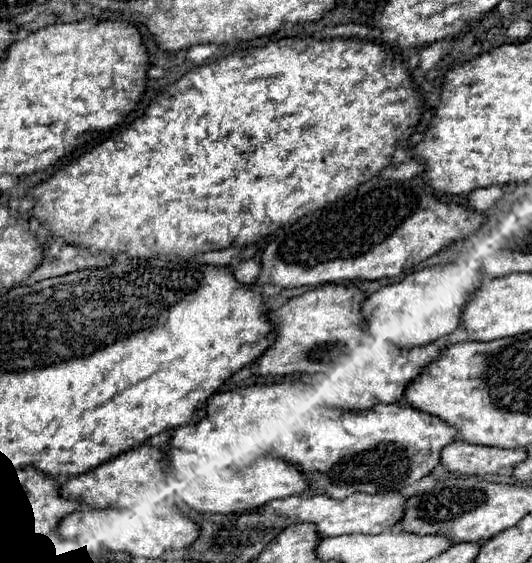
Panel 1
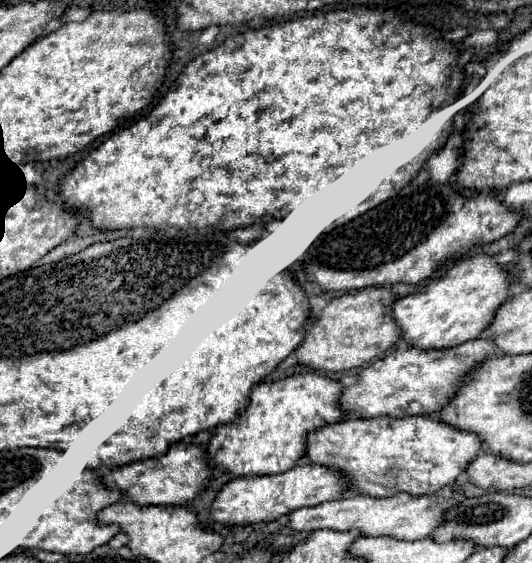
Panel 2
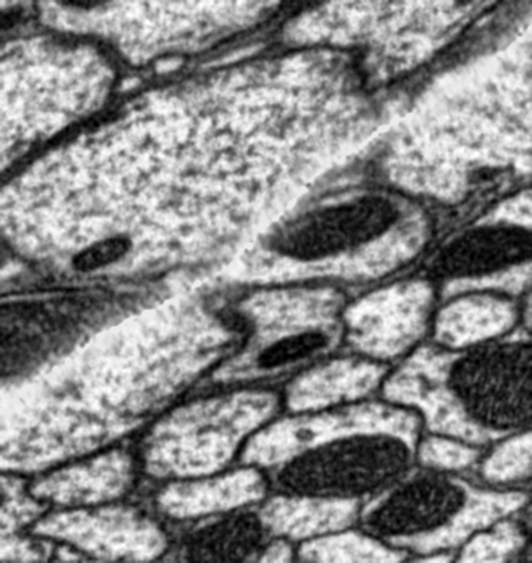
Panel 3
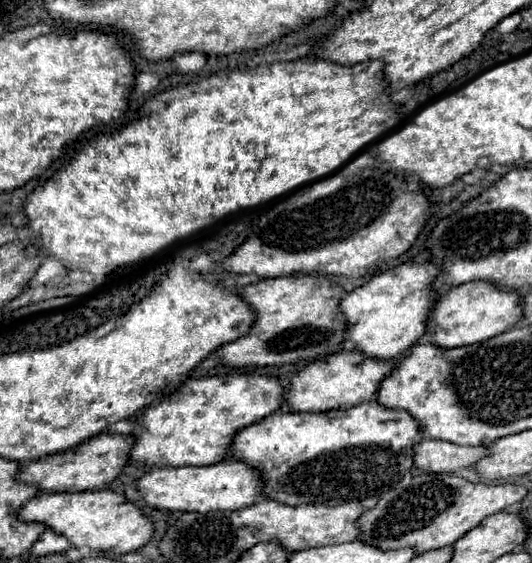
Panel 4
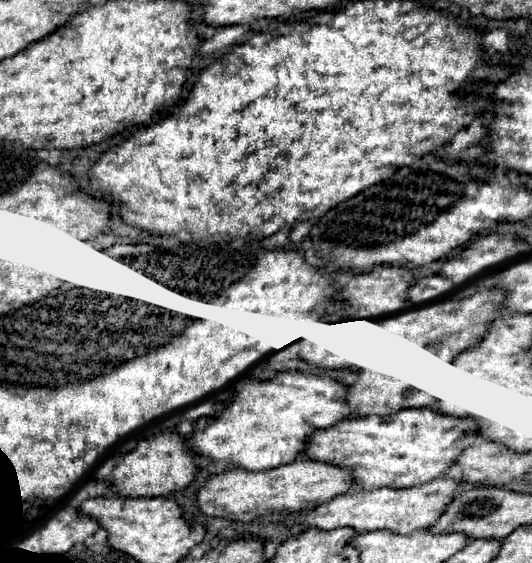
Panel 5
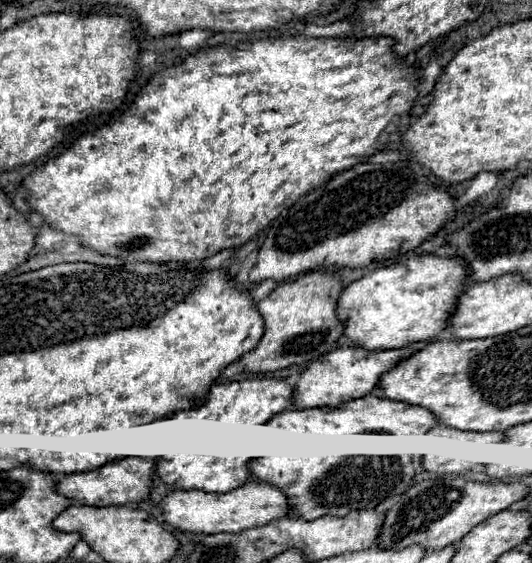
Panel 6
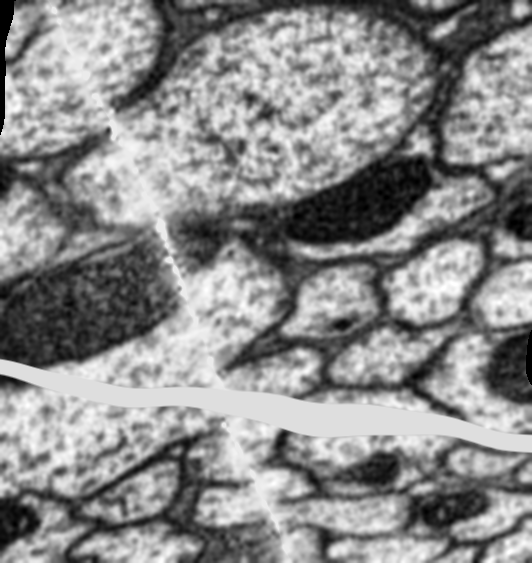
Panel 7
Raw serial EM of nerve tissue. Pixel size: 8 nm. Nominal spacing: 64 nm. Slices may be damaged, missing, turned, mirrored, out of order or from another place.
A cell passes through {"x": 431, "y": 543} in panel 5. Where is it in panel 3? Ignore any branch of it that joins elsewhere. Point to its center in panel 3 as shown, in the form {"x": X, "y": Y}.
{"x": 351, "y": 552}

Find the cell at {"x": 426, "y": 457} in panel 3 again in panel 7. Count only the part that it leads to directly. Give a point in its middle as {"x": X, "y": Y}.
{"x": 471, "y": 462}

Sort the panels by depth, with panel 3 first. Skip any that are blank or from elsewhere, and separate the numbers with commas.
3, 4, 6, 1, 7, 2, 5

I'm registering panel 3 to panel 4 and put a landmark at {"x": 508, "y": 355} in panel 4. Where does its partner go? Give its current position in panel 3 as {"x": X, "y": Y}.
{"x": 522, "y": 351}

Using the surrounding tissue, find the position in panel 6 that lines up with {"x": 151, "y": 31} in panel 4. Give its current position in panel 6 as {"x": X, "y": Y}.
{"x": 144, "y": 14}

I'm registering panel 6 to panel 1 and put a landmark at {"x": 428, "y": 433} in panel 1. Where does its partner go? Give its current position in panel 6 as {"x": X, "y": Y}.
{"x": 418, "y": 420}

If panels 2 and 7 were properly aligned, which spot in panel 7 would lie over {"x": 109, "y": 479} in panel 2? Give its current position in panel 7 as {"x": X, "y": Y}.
{"x": 96, "y": 505}

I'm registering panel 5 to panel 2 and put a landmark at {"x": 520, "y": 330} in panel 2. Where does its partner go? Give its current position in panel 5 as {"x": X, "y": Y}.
{"x": 509, "y": 288}

